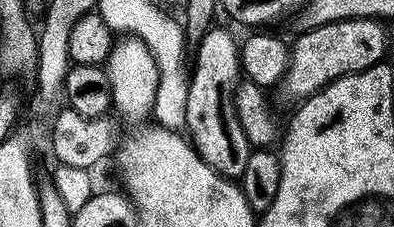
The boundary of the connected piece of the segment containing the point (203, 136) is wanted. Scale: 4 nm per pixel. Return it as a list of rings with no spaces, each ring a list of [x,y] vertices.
[[[212,28],[197,44],[195,71],[190,71],[185,105],[186,133],[195,150],[222,178],[242,179],[253,149],[235,111],[235,89],[241,81],[240,43],[227,30]]]

